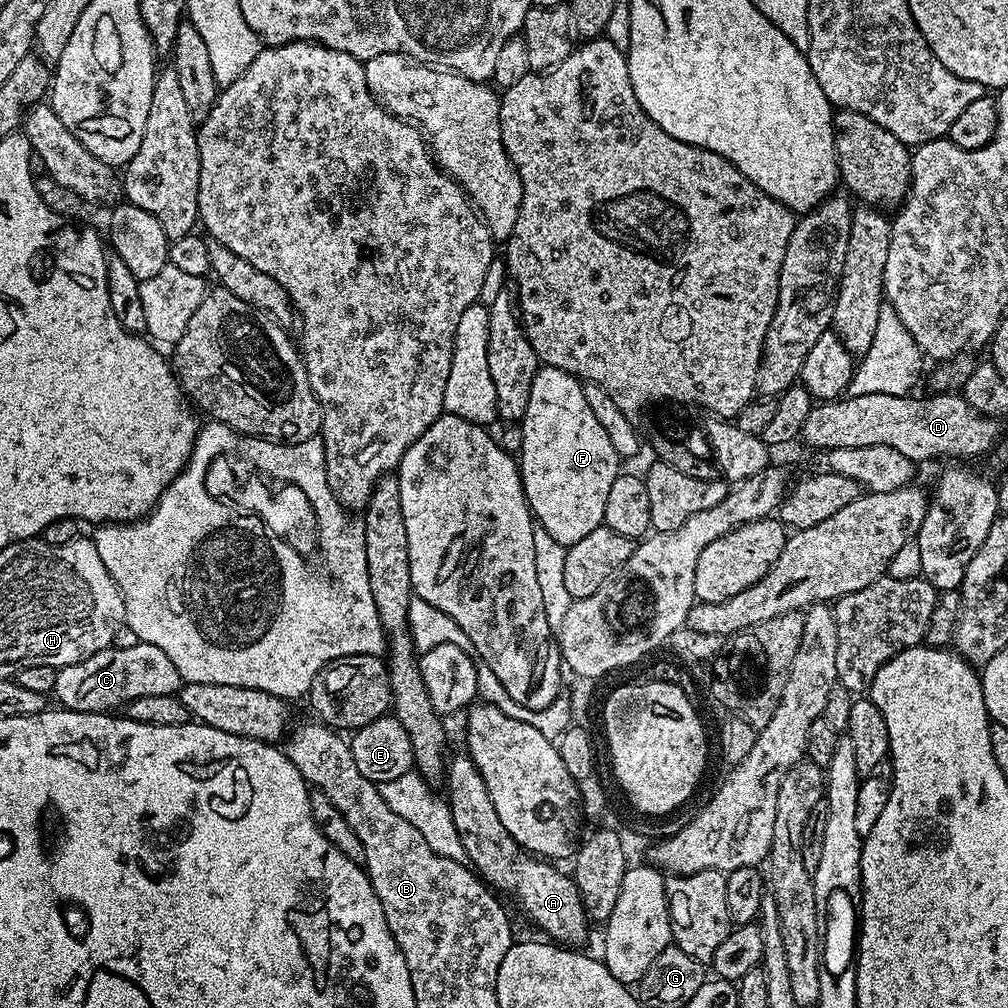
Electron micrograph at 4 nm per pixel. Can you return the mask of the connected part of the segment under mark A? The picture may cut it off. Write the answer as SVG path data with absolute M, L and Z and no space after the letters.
M461 754L447 761L446 764L446 799L448 808L454 818L454 826L462 838L462 846L466 846L468 855L468 864L474 869L477 876L485 884L491 886L497 893L505 892L508 896L516 899L516 904L545 932L543 935L549 941L555 942L561 946L580 946L588 936L588 927L590 921L588 912L584 908L584 903L580 897L580 891L576 885L575 879L567 871L559 872L555 863L549 862L544 858L537 858L529 854L520 847L520 844L502 826L502 818L498 818L498 810L490 802L490 790L486 790L486 781L480 773L480 765L472 761L471 756Z

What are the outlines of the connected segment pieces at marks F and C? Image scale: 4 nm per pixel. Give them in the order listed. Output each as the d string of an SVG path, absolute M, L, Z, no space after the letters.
M537 367L521 432L522 446L518 453L520 477L535 523L544 528L554 542L565 546L582 542L590 530L603 525L606 497L610 494L610 486L614 486L614 478L622 472L622 457L614 450L610 438L606 438L606 430L602 430L598 418L594 418L594 410L590 410L586 403L584 384L561 368Z
M137 644L126 649L104 648L98 654L86 658L77 664L68 664L59 669L56 674L54 696L60 699L59 707L69 712L102 712L111 713L113 710L123 709L125 704L136 698L151 698L154 694L177 695L182 687L178 666L158 650L158 646Z

